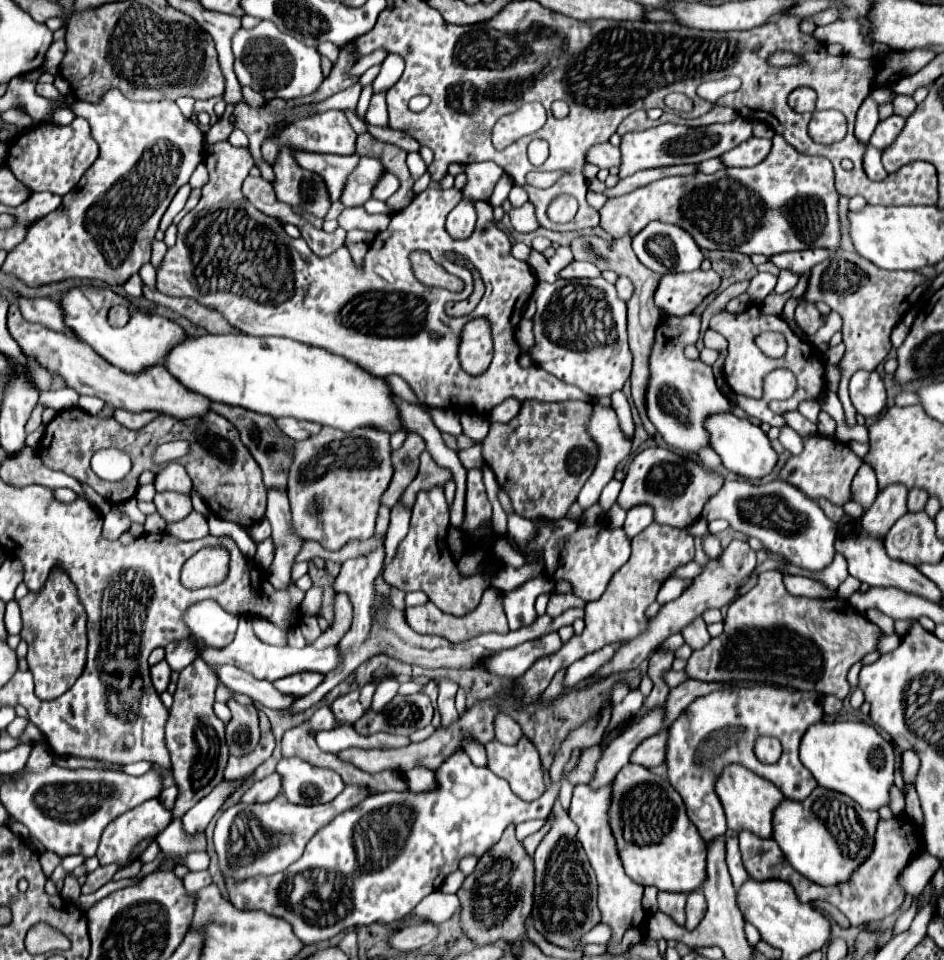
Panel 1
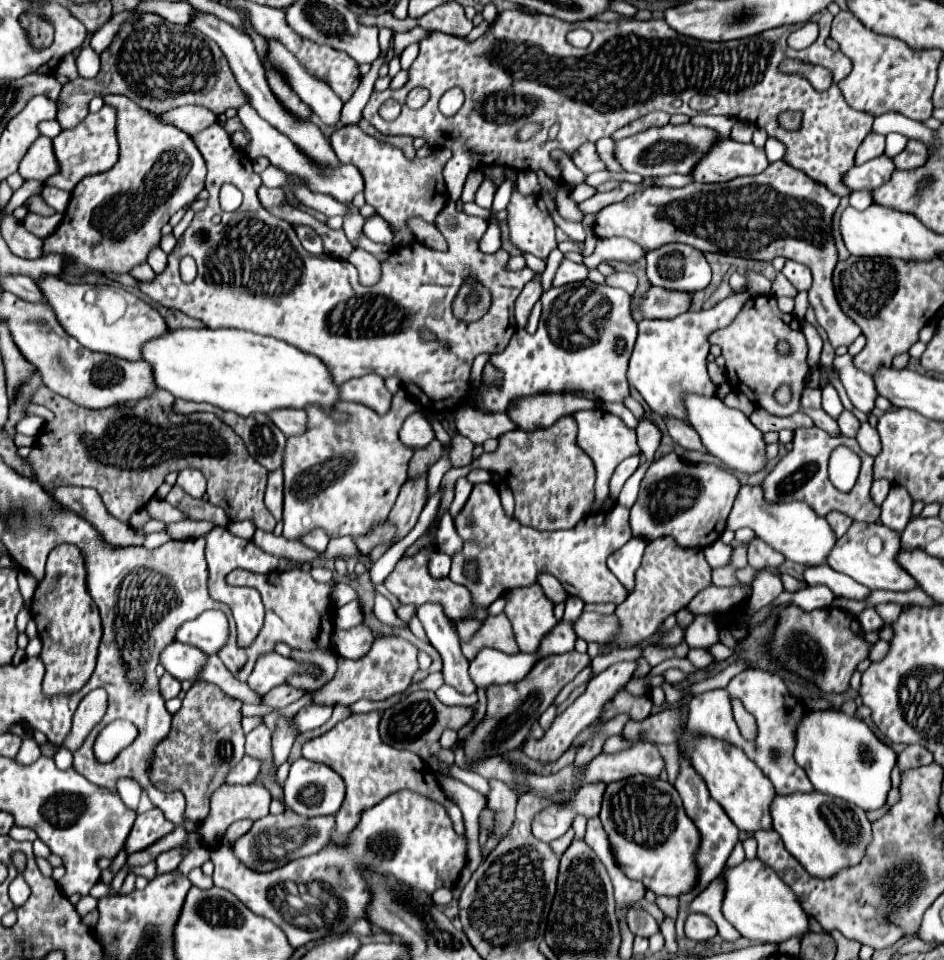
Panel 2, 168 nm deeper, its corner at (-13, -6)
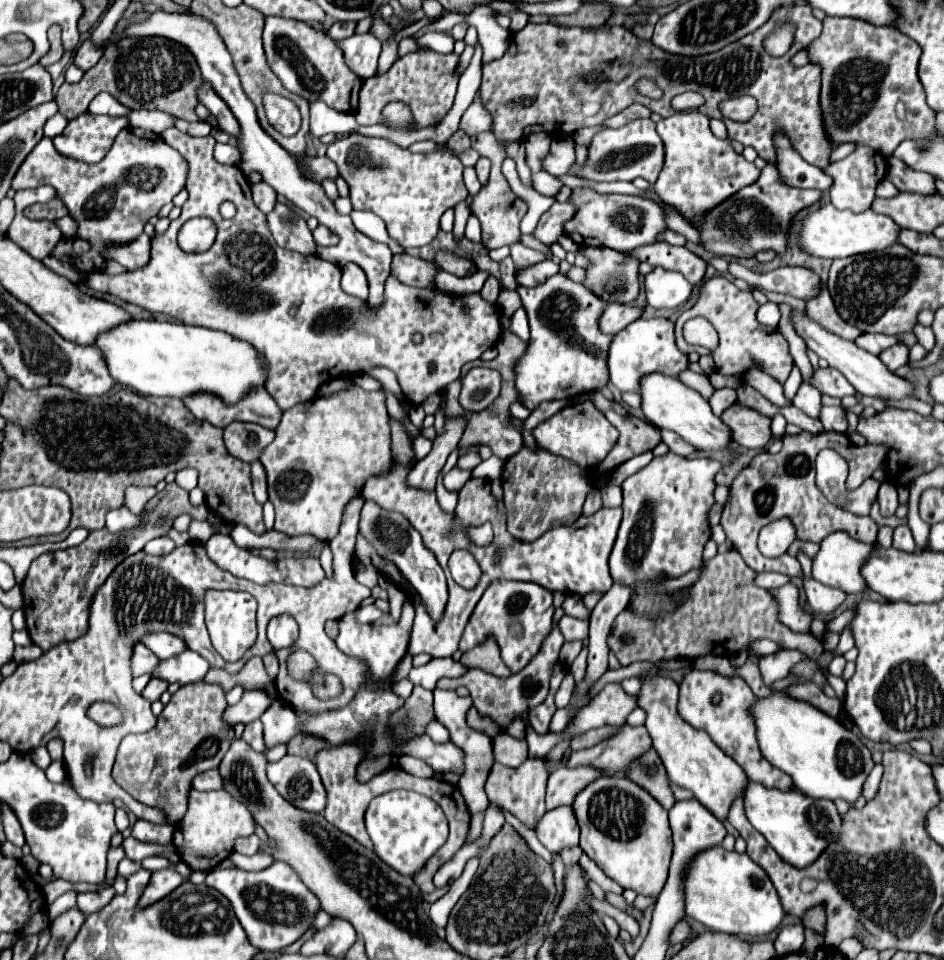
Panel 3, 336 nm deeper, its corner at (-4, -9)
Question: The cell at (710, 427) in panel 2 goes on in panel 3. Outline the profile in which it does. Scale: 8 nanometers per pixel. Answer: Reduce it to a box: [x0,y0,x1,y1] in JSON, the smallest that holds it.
[641,374,733,452]

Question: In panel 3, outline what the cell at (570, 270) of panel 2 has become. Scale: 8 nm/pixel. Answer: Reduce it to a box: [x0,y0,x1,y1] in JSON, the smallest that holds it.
[515,260,559,288]

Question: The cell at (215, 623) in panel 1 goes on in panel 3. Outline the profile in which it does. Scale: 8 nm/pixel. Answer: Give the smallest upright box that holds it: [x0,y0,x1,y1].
[141,632,187,660]

